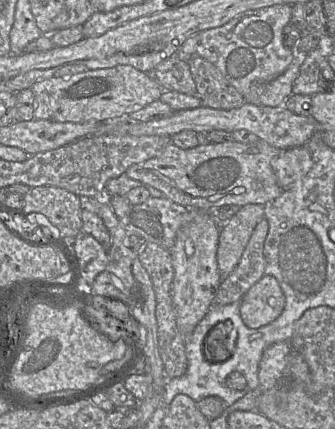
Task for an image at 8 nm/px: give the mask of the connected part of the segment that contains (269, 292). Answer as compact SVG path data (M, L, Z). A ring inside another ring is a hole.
M263 275L240 301L240 315L248 328L257 329L275 321L283 312L285 296L271 275Z

